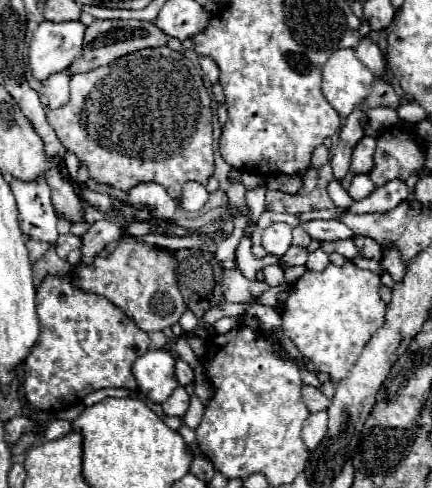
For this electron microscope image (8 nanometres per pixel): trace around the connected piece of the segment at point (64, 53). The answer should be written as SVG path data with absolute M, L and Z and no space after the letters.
M43 21L29 43L29 65L33 77L43 81L53 73L65 71L81 55L85 25L81 21L53 23Z

